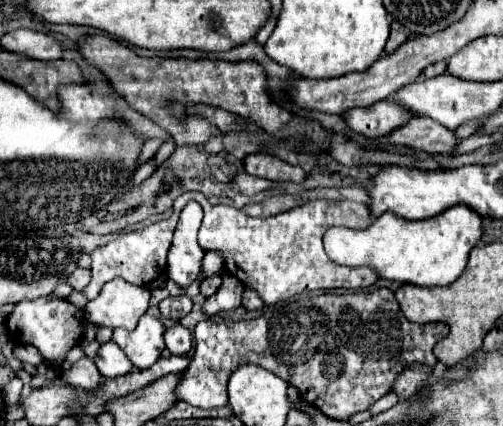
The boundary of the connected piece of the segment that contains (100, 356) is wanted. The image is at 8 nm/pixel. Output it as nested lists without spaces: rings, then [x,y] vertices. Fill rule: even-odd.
[[[111,340],[101,344],[99,346],[99,352],[95,356],[95,364],[97,364],[97,370],[105,376],[105,378],[117,378],[117,376],[123,376],[127,374],[133,364],[129,362],[129,358],[123,354],[123,350],[113,344]]]

